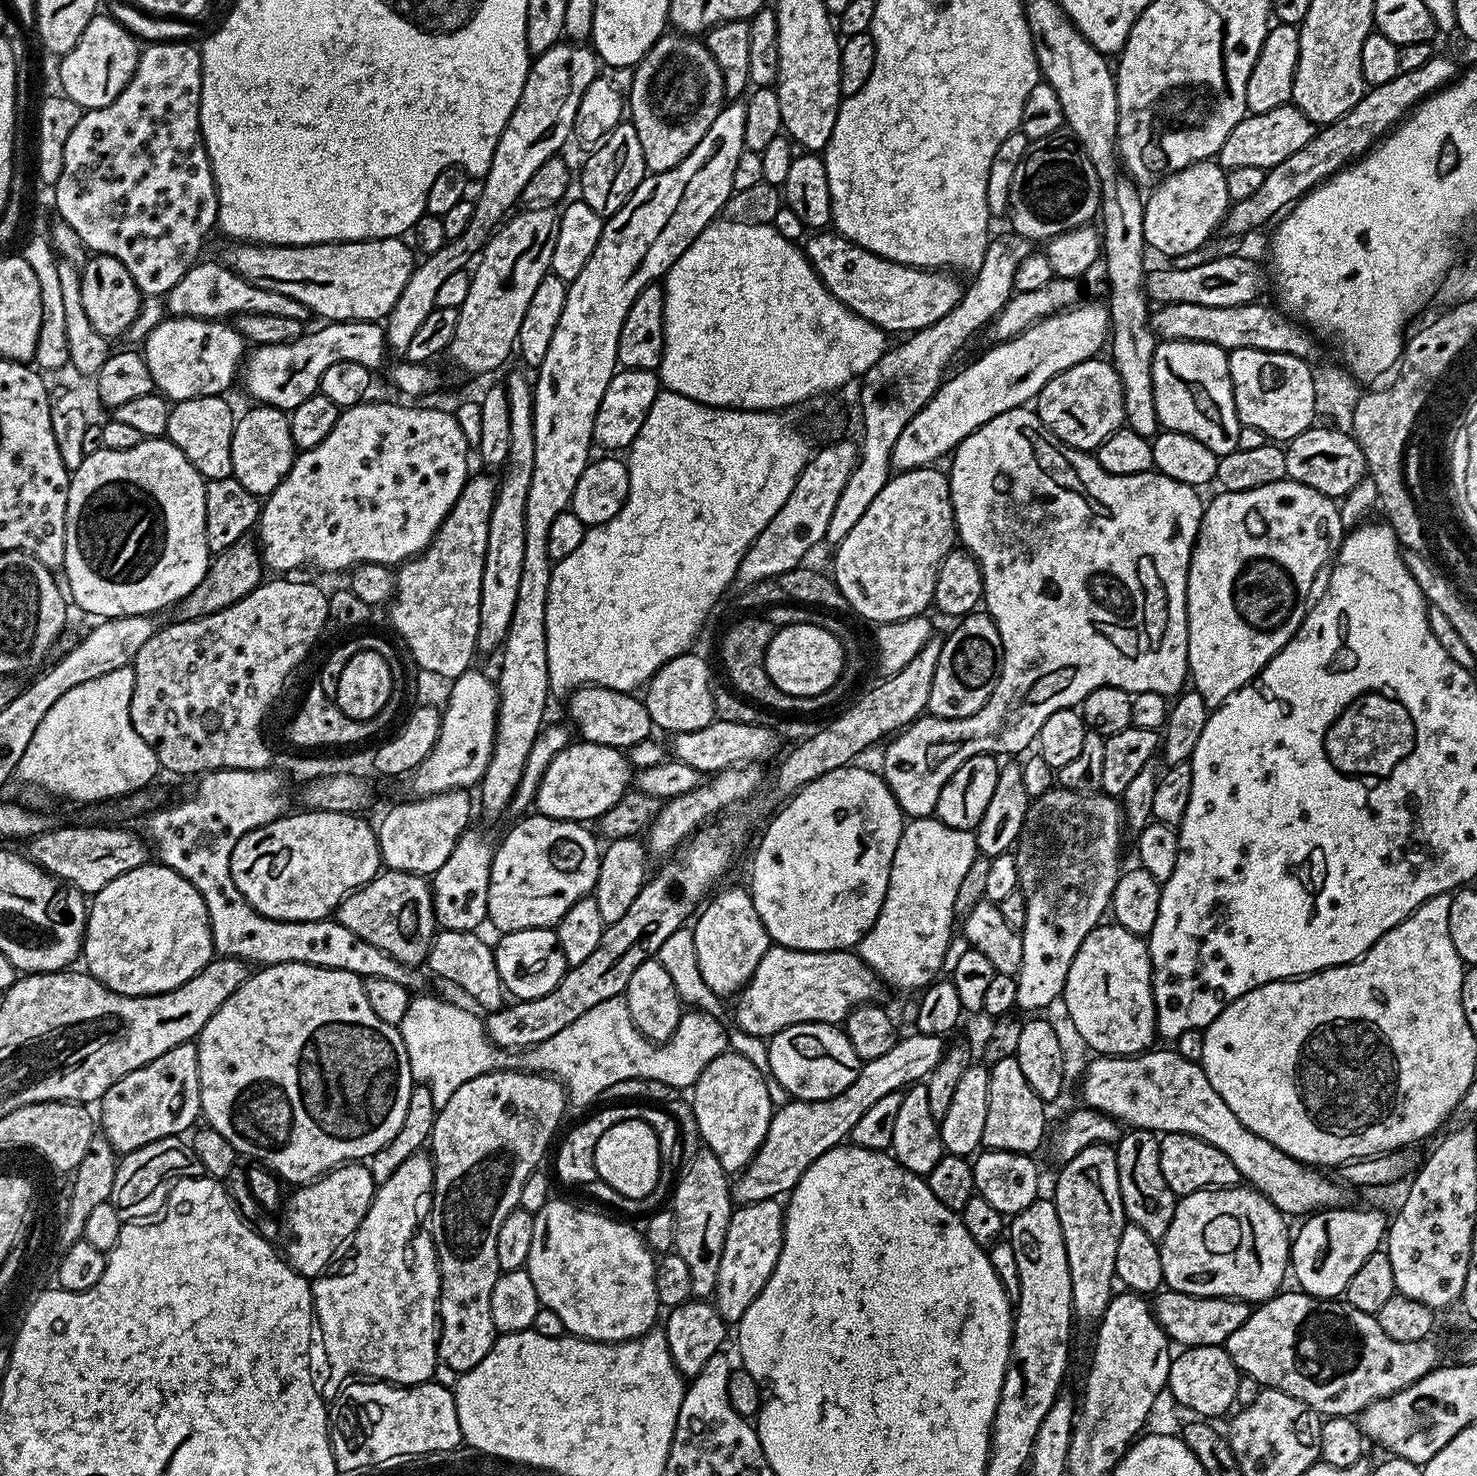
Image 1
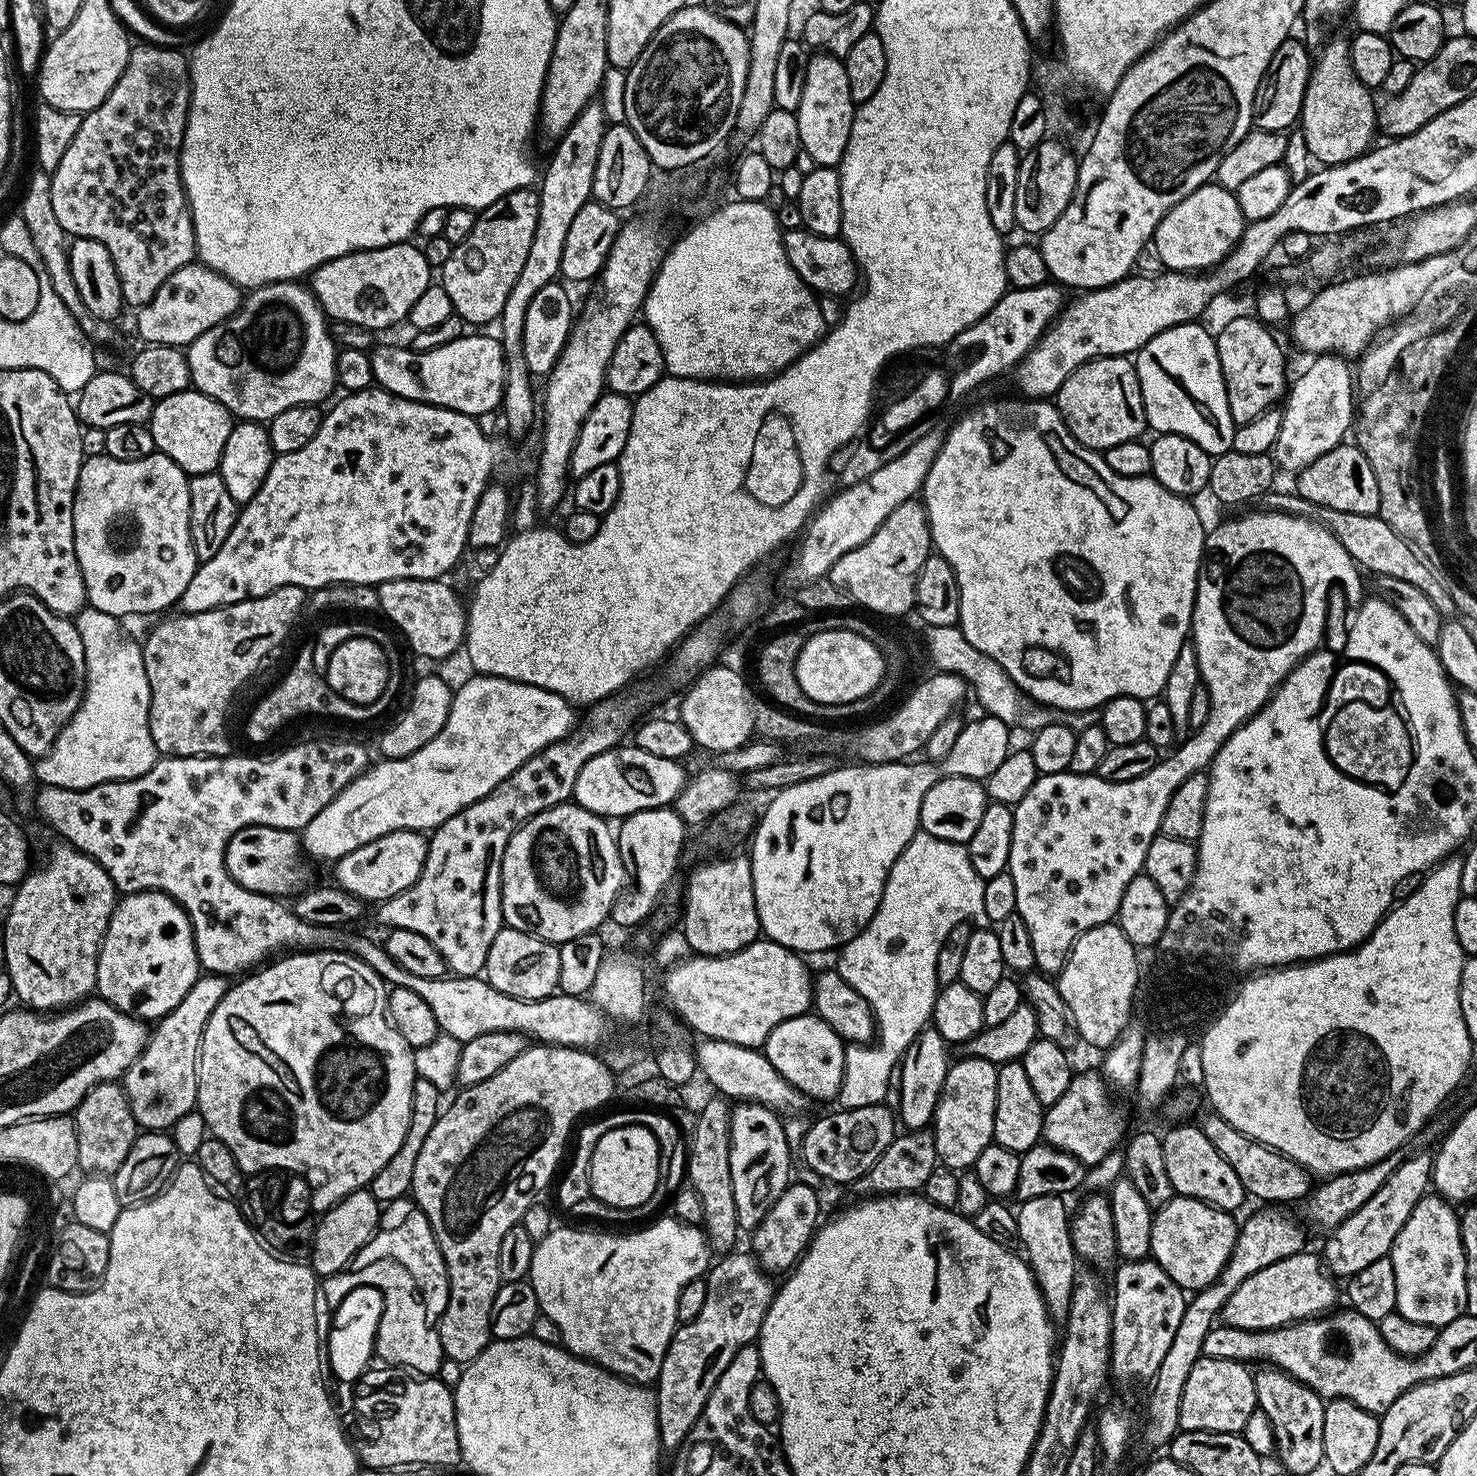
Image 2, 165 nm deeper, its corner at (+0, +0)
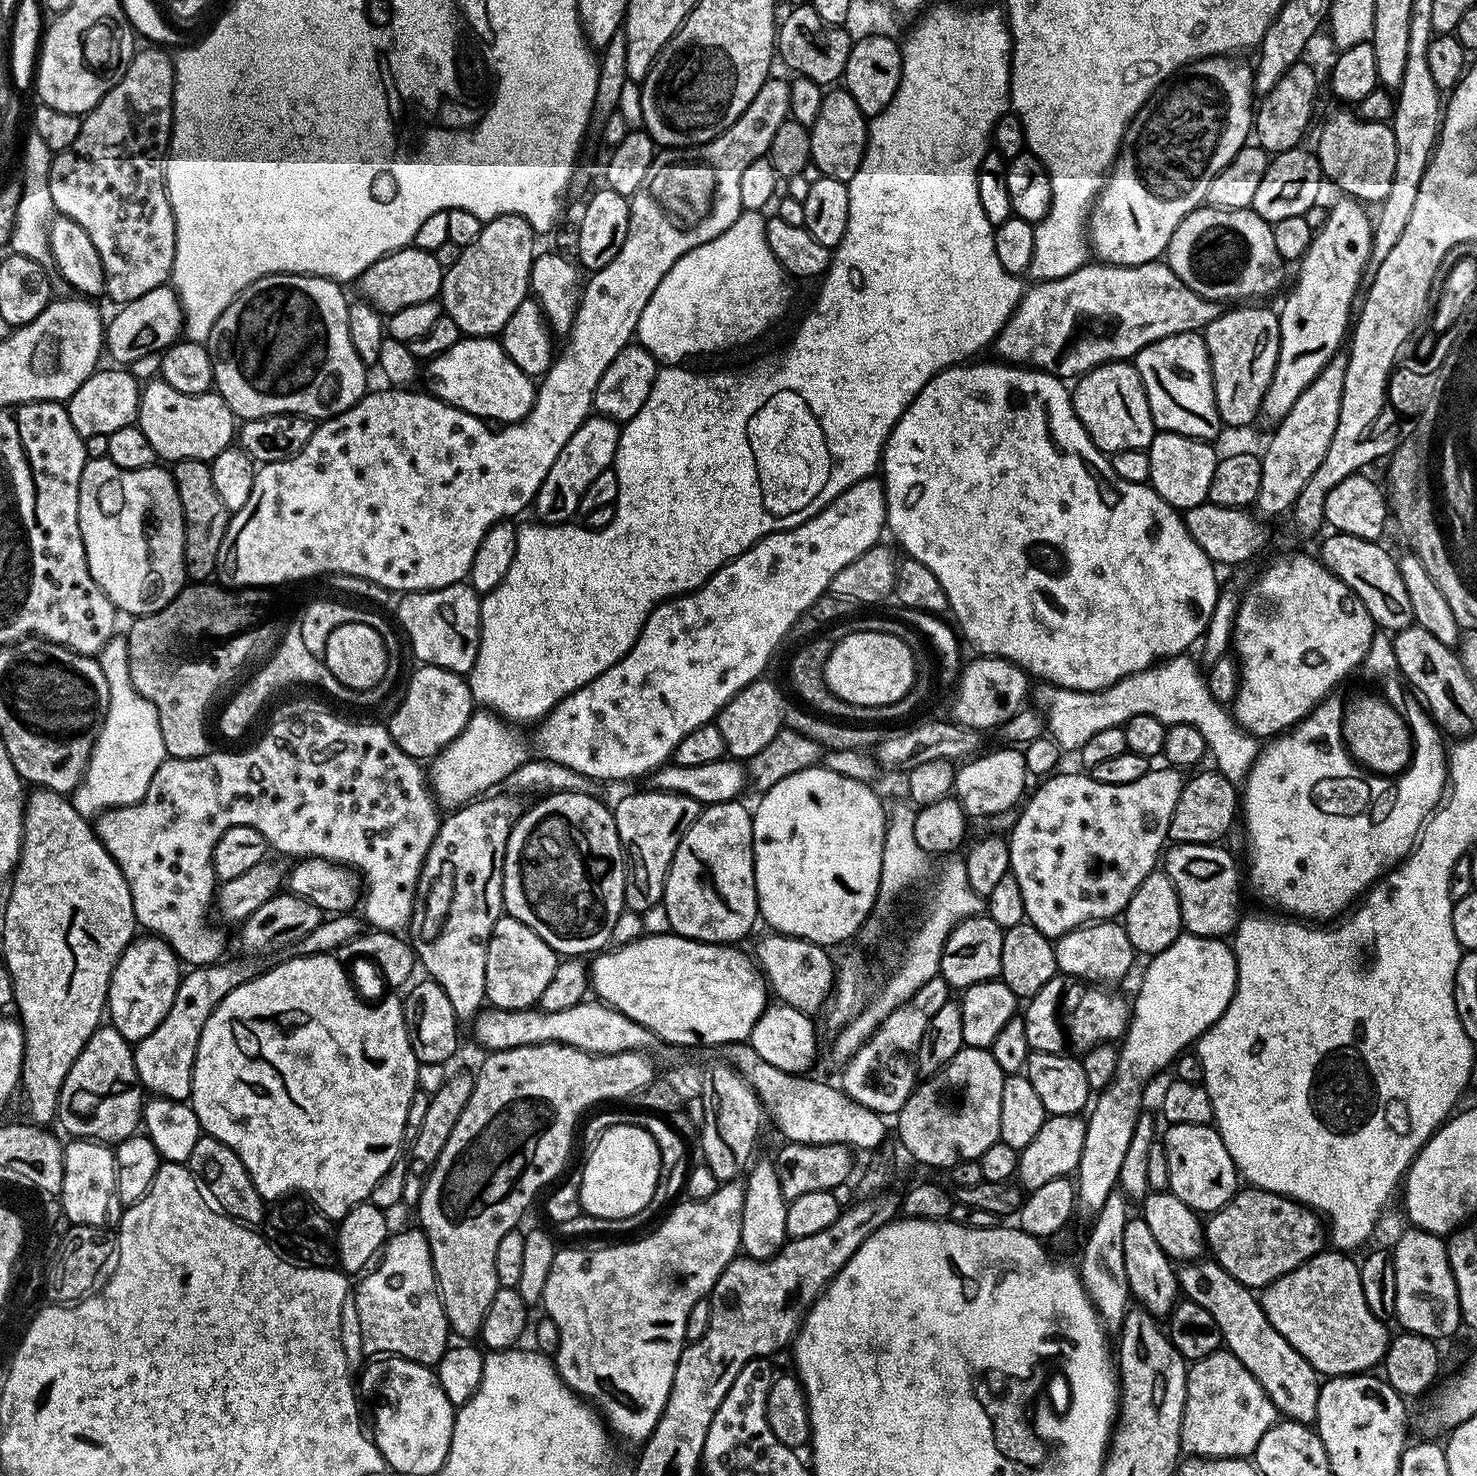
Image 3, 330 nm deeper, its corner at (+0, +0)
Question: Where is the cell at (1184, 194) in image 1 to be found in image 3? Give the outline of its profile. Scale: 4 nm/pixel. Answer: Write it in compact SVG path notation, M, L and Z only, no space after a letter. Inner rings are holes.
M1196 208L1174 230L1166 263L1207 300L1248 302L1251 296L1268 296L1284 280L1286 261L1274 246L1272 225L1251 208Z

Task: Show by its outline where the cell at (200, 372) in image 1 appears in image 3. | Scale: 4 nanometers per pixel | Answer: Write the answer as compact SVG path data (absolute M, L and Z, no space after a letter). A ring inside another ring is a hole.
M276 272L273 276L263 276L258 278L258 282L246 286L246 290L238 294L238 298L234 298L234 302L230 302L226 310L222 310L222 318L214 322L206 347L212 359L212 383L215 391L220 393L226 406L230 406L233 416L245 421L290 412L293 416L306 416L313 422L323 422L350 410L350 406L357 404L366 395L370 388L369 369L362 362L362 358L358 358L358 350L354 350L354 342L350 342L350 326L348 325L350 300L349 297L344 297L344 292L340 288L343 287L337 281L327 280L324 276L299 276L297 272Z

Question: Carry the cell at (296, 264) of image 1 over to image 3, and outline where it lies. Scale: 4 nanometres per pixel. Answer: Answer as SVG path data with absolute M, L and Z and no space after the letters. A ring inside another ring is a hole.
M415 246L399 248L374 262L359 278L359 295L373 304L382 314L391 314L403 310L405 306L414 306L414 302L426 302L439 297L444 281L444 269L438 266L435 252L427 252Z

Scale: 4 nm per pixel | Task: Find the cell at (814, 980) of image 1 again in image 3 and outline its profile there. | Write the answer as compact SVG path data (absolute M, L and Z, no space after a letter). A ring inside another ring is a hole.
M675 934L667 935L643 935L638 940L632 940L628 944L622 944L609 950L604 950L595 957L596 961L590 964L590 988L593 993L603 1003L608 1004L611 1008L617 1008L622 1014L626 1014L626 1018L630 1018L634 1022L638 1022L642 1026L646 1026L646 1030L650 1030L656 1036L657 1041L665 1040L668 1044L677 1044L680 1048L696 1048L699 1044L724 1044L723 1046L731 1046L747 1041L754 1030L754 1022L758 1022L758 1018L764 1013L765 1008L770 1004L770 993L768 985L764 982L764 973L760 971L755 959L751 955L748 956L740 949L740 946L732 944L706 944L703 940L687 940L685 936Z

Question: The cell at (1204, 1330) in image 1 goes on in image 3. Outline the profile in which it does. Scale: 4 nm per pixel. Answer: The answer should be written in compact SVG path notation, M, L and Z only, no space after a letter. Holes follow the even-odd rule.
M1325 1250L1302 1266L1282 1274L1258 1299L1270 1326L1314 1366L1324 1378L1367 1373L1383 1361L1390 1339L1389 1325L1366 1306L1359 1263L1340 1250Z

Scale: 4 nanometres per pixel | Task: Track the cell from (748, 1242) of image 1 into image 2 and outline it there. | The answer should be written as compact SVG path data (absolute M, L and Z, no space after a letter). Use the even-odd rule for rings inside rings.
M789 1183L784 1193L772 1203L770 1211L764 1215L764 1221L751 1233L753 1248L751 1251L760 1267L773 1270L772 1268L787 1269L795 1265L817 1231L816 1215L819 1212L820 1200L810 1185Z

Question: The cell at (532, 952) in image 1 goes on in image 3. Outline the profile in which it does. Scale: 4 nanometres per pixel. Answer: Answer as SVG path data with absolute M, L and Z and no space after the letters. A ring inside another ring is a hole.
M501 915L494 926L486 954L486 990L484 995L492 1008L531 1008L539 1001L542 990L550 986L558 954L530 926L518 922L514 917Z

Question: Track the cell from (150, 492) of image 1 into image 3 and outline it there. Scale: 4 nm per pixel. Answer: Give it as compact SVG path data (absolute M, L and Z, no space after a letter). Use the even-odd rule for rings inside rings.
M105 458L103 460L89 460L82 470L82 482L80 483L80 493L78 494L78 526L82 534L82 542L86 550L86 562L90 566L90 574L94 578L94 582L98 586L102 586L106 598L110 598L110 602L114 607L121 613L129 612L129 617L132 618L149 616L158 610L162 610L162 606L166 606L171 602L186 584L182 506L178 502L178 490L172 481L171 471L167 467L160 467L164 466L153 466L151 468L143 468L142 470L122 470L118 466L114 466L114 462L110 462Z

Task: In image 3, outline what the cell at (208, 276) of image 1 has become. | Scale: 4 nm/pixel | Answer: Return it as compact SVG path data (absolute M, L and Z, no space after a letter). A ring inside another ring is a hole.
M171 286L149 290L142 294L142 298L134 298L134 302L121 304L115 311L112 320L110 316L106 324L106 352L116 359L113 361L117 365L129 366L146 354L163 353L165 348L181 339L184 311L176 289Z

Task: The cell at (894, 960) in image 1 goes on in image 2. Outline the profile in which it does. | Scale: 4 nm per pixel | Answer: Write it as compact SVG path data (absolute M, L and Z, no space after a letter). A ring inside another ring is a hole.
M922 830L916 833L915 838L909 842L904 848L903 853L895 860L894 866L888 872L888 880L884 884L883 898L880 900L880 905L876 909L875 915L869 920L869 925L849 940L841 947L839 951L838 965L836 971L840 977L852 988L858 990L869 1005L872 1007L873 1016L877 1021L877 1035L880 1042L878 1046L870 1044L864 1047L863 1045L847 1045L844 1052L844 1082L840 1084L840 1091L837 1093L837 1101L840 1100L840 1106L843 1109L861 1108L862 1106L883 1103L887 1088L887 1080L899 1063L900 1057L907 1052L907 1048L915 1040L917 1033L923 1031L923 1028L929 1023L932 1017L933 1006L936 1005L936 993L940 989L940 983L937 978L937 958L947 940L951 937L950 932L957 926L958 923L972 918L974 916L981 917L984 912L984 880L979 876L973 868L973 864L969 860L967 849L956 843L946 842L944 839L936 839L932 835L928 835Z

